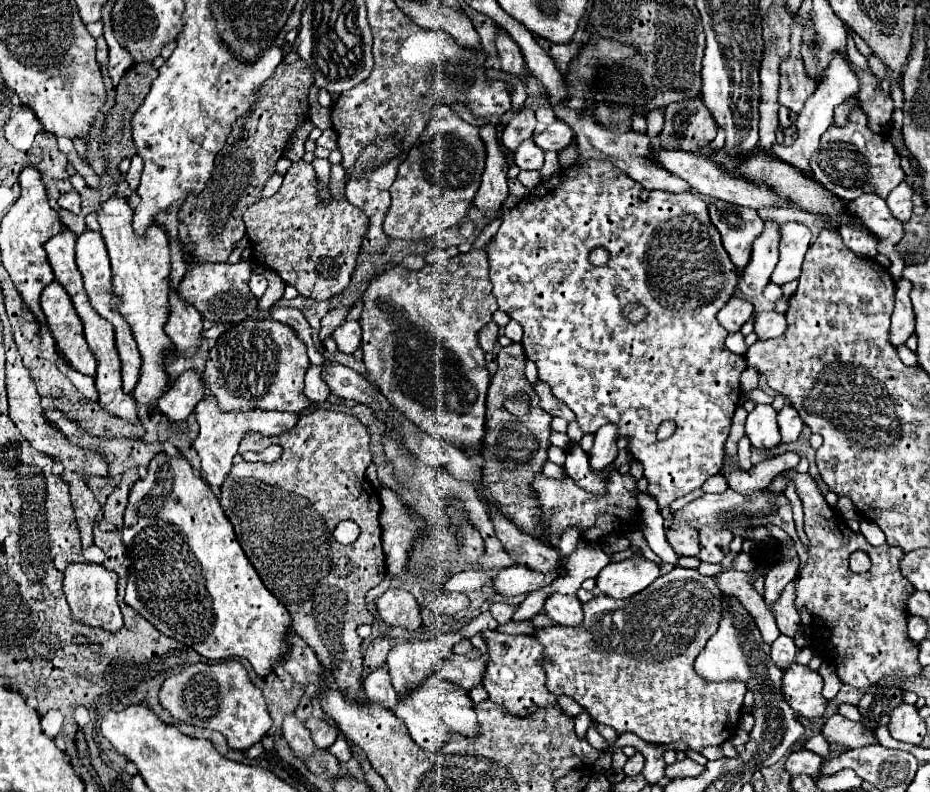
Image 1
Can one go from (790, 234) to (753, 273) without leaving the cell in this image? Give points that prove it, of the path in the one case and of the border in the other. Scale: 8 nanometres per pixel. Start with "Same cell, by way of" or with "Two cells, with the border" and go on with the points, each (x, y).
Two cells, with the border (770, 282), (771, 275), (773, 274), (775, 267), (777, 266), (779, 258), (778, 242), (780, 237), (780, 226)

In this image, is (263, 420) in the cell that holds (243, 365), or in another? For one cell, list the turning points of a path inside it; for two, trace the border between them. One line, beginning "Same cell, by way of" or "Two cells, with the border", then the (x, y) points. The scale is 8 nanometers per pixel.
Two cells, with the border (206, 394), (216, 397), (218, 408), (225, 413), (262, 409), (263, 411), (282, 411), (300, 414)

